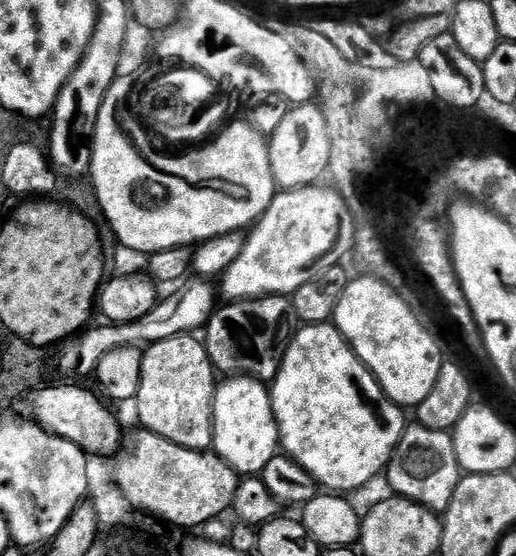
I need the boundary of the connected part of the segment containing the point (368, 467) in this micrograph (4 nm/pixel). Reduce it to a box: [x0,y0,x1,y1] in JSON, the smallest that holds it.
[269,325,408,492]

